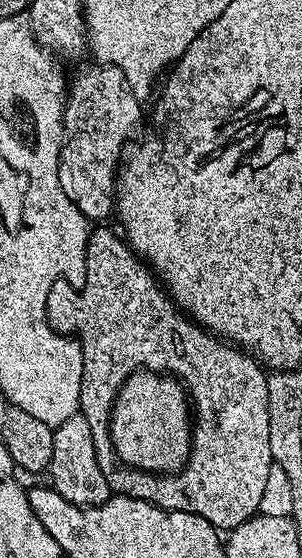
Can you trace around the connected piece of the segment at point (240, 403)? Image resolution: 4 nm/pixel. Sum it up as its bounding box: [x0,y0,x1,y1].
[46,224,274,532]

